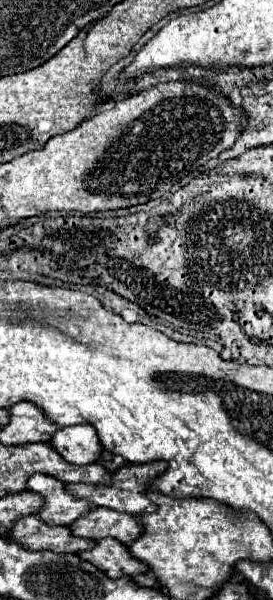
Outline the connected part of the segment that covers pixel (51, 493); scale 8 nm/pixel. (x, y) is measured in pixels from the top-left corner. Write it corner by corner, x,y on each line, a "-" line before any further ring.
33,474
27,480
27,490
37,492
43,498
43,508
37,516
49,526
69,526
73,520
77,520
81,514
87,514
89,508
93,508
89,502
67,494
63,482
47,474

